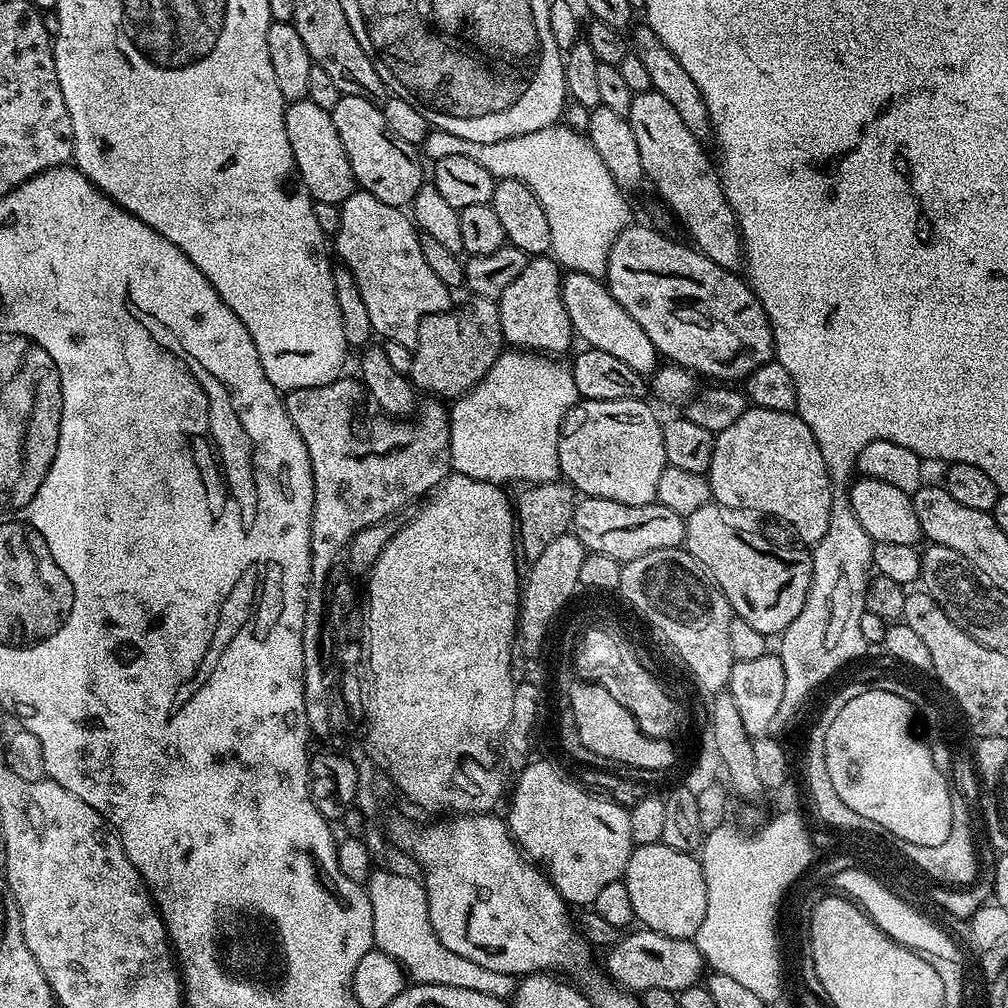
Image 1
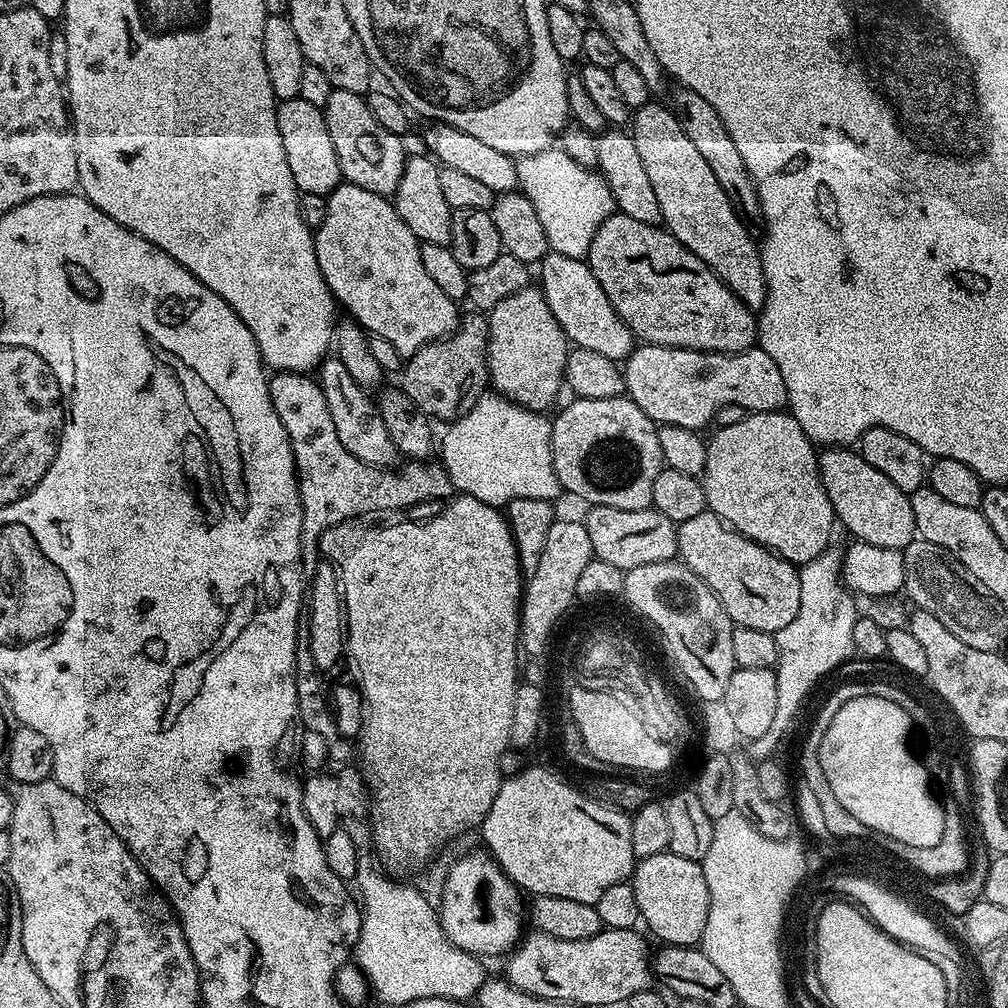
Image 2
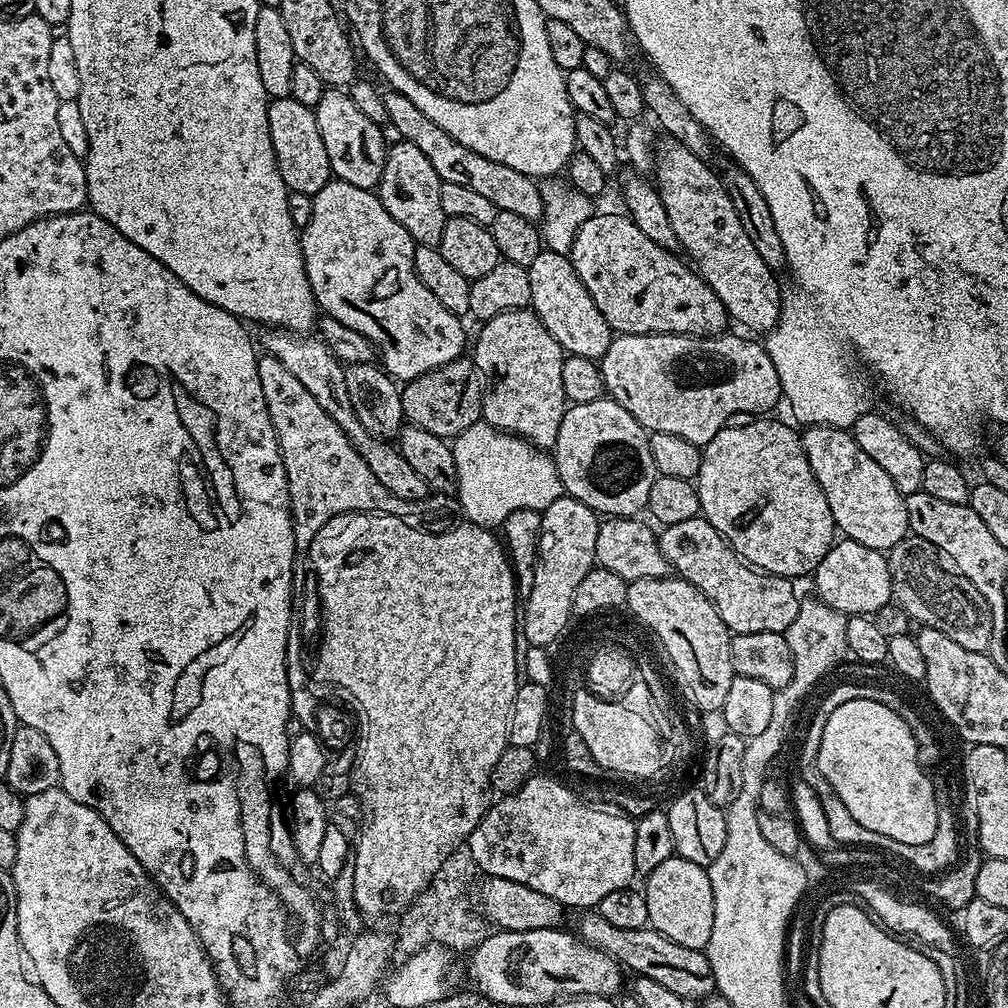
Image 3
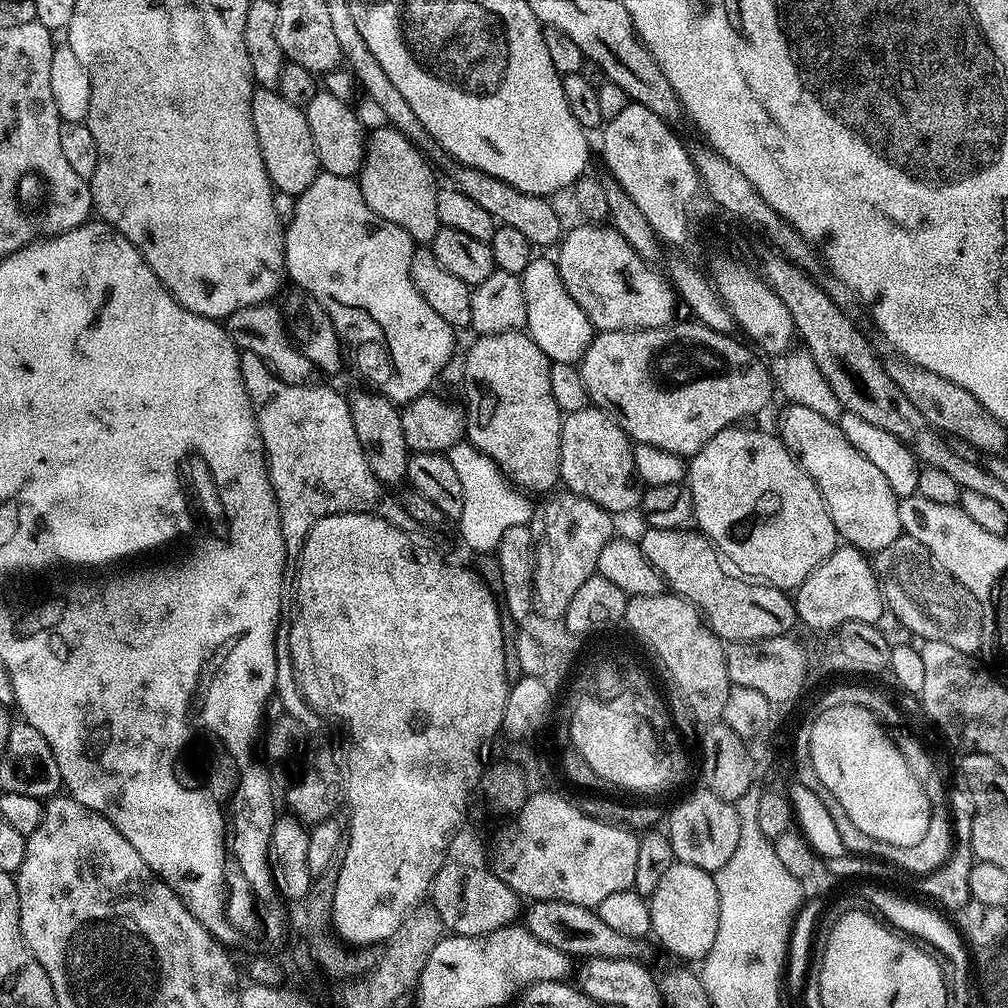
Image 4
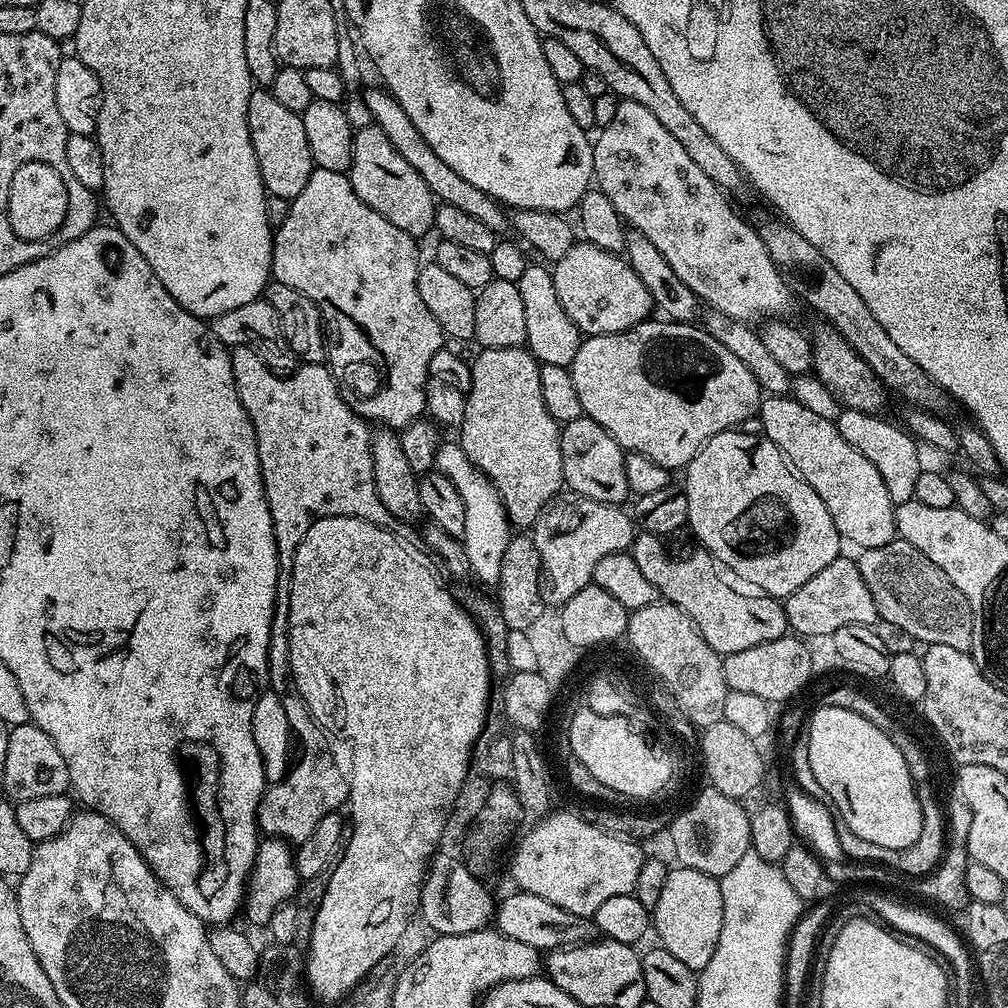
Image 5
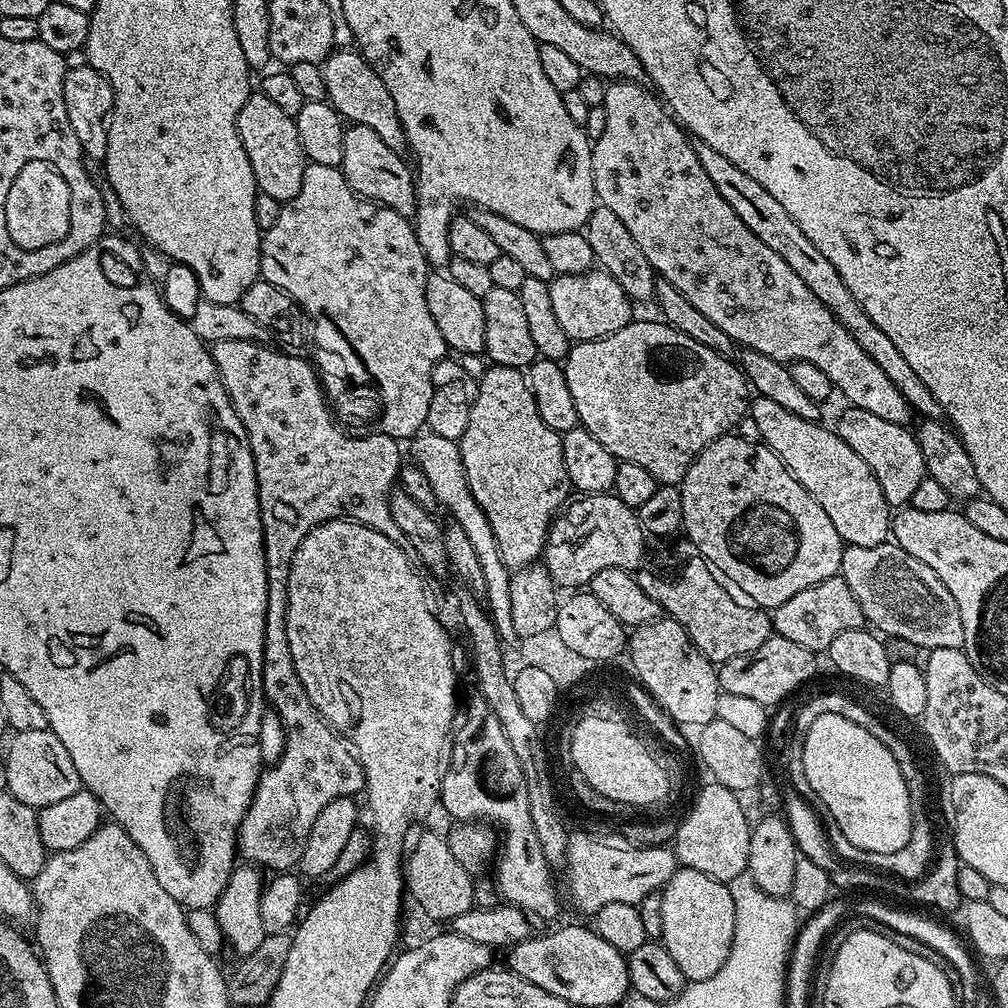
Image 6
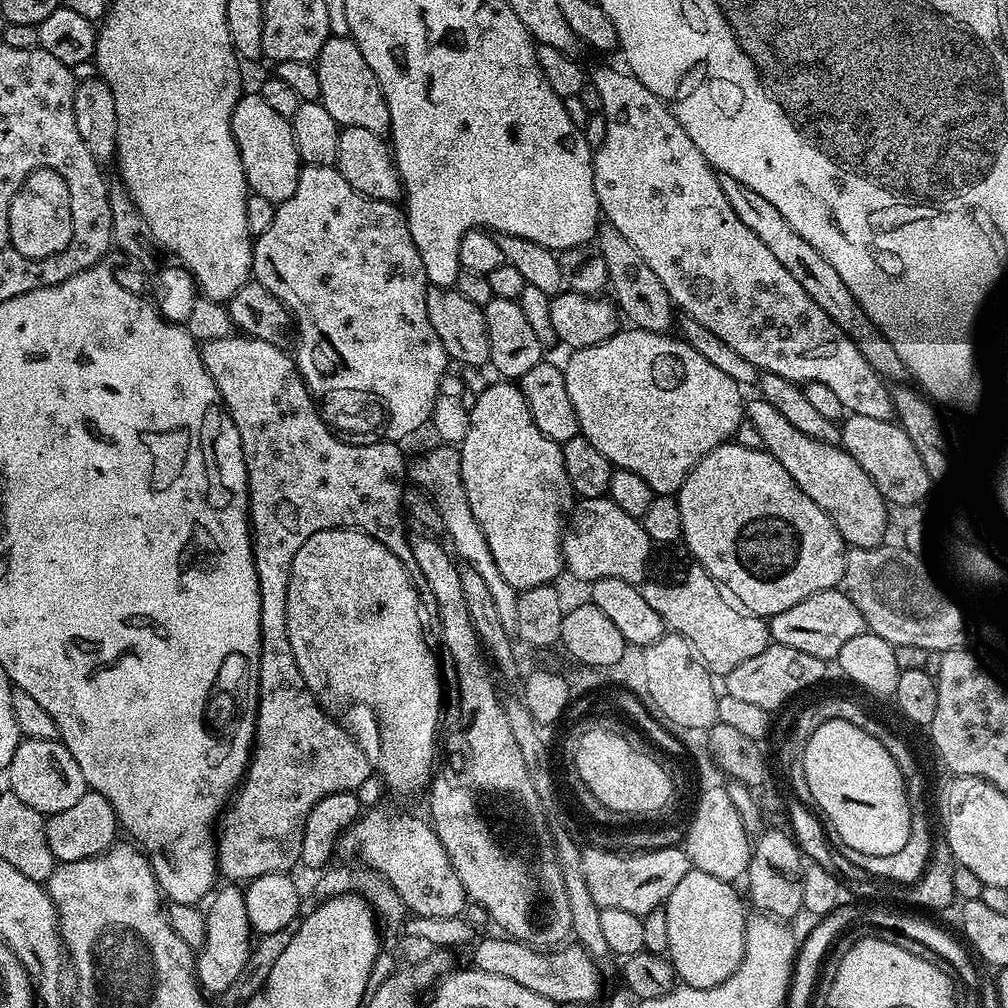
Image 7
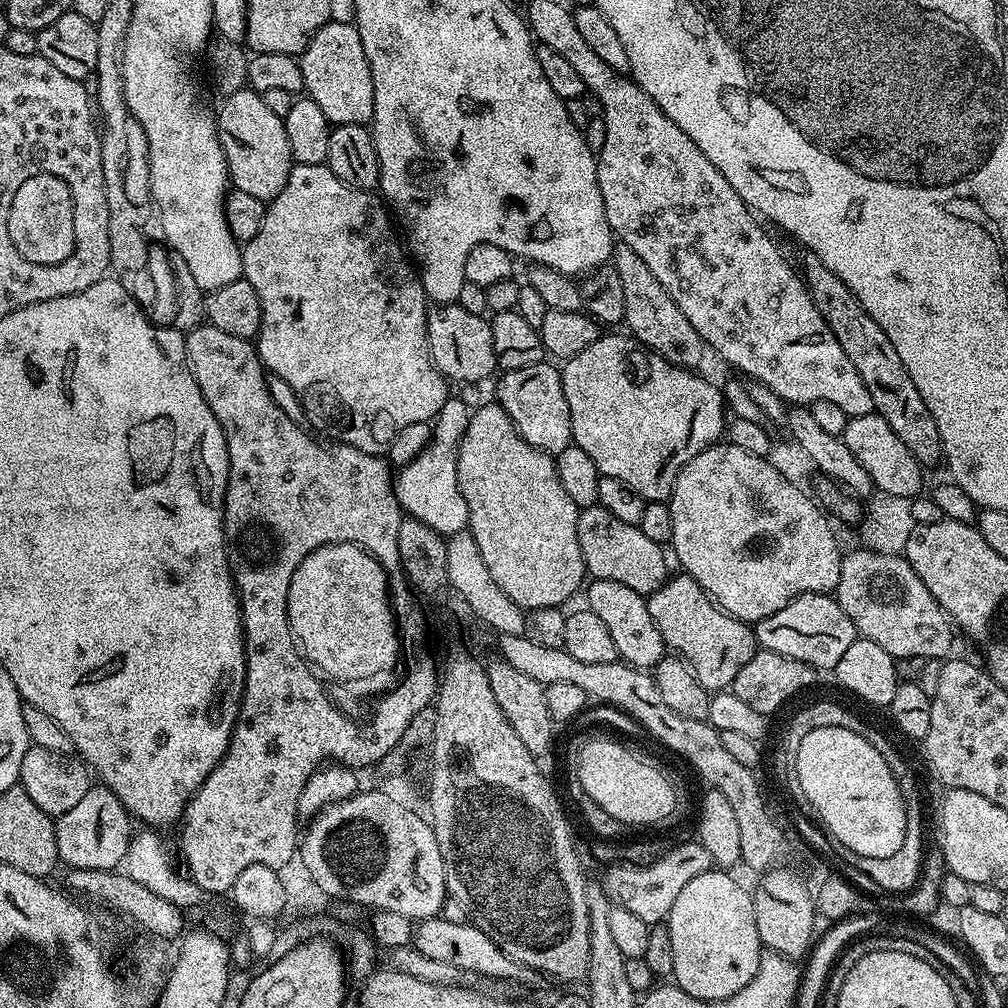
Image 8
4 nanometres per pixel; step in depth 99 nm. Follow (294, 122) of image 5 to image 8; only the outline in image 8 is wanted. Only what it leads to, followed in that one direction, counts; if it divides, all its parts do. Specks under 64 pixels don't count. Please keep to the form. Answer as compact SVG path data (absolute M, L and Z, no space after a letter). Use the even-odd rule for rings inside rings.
M245 86L223 97L220 112L215 113L216 136L226 158L228 179L232 188L243 190L254 198L270 202L286 186L294 163L290 138L286 138L284 118L266 107L263 95Z

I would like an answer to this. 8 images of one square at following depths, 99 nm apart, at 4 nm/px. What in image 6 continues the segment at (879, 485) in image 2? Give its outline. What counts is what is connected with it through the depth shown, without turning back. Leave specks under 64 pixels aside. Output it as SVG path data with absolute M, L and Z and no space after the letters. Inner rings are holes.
M756 396L751 401L750 414L759 427L762 443L788 467L788 473L811 494L814 502L818 502L818 506L826 510L830 522L834 522L834 530L838 530L845 545L878 546L889 539L890 506L882 494L882 486L878 486L878 478L874 478L870 466L866 466L866 462L862 462L862 458L858 458L858 454L854 454L854 450L850 450L846 442L842 442L838 433L831 427L823 428L823 423L790 414L790 410L778 406L778 402L765 396Z

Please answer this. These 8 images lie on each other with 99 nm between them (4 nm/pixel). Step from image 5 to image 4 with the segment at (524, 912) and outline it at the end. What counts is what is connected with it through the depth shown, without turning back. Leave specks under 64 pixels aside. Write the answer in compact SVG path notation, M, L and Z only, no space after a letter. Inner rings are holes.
M537 900L529 903L526 908L528 921L526 927L534 938L546 942L546 946L554 946L554 950L562 950L573 958L584 956L588 960L597 958L622 958L631 960L643 957L644 940L631 940L626 934L618 934L611 926L606 926L602 918L593 909L578 906L561 900Z

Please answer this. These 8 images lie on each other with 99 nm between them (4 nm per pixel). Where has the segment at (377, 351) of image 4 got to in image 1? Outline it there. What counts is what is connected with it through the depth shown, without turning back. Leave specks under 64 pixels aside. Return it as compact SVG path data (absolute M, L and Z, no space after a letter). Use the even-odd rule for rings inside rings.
M357 190L340 205L342 224L334 237L334 252L340 255L339 263L349 269L358 284L359 293L370 314L370 326L377 337L393 340L412 346L416 342L416 331L426 318L435 312L446 312L453 307L453 293L430 270L426 258L422 258L420 245L421 233L418 231L411 215L403 208L386 206L386 202L378 202L374 194Z

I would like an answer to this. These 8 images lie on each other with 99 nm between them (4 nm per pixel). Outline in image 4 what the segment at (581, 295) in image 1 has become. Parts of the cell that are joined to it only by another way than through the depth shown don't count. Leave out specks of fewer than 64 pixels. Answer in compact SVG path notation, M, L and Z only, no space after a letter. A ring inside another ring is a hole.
M537 255L526 266L524 272L519 273L522 282L522 292L526 294L526 331L532 340L546 354L553 364L566 362L576 364L584 357L584 352L590 346L594 329L590 318L586 318L586 310L574 302L570 290L560 277L555 259Z

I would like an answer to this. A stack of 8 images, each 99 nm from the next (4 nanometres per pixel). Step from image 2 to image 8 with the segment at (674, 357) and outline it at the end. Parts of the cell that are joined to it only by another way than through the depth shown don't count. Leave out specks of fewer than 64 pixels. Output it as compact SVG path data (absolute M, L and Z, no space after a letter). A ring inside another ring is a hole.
M602 334L593 344L586 346L586 350L582 350L582 354L574 354L563 361L560 377L562 378L562 386L566 390L566 403L570 406L572 438L579 448L586 450L586 454L590 454L594 466L601 476L618 478L618 482L626 482L626 486L630 486L630 490L634 490L646 502L664 502L671 497L681 470L698 454L702 454L702 450L711 448L725 435L726 405L724 403L724 393L719 387L715 388L706 377L699 376L701 374L699 371L691 368L679 368L666 358L656 355L655 352L645 350L640 341L631 335L623 335L608 336L608 334Z

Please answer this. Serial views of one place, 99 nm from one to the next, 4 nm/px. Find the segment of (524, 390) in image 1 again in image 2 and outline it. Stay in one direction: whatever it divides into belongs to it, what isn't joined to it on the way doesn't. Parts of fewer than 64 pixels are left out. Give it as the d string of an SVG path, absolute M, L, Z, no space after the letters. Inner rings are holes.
M485 394L471 410L445 428L448 429L444 432L444 440L442 436L439 441L438 456L440 452L439 459L457 493L497 506L507 506L514 498L559 501L562 489L552 461L552 420L545 413L532 412L499 394Z

